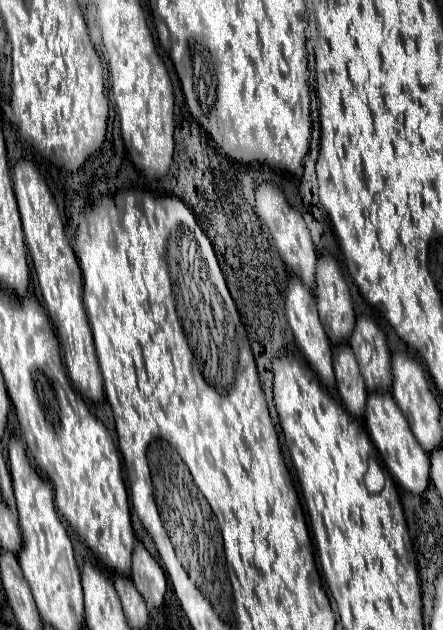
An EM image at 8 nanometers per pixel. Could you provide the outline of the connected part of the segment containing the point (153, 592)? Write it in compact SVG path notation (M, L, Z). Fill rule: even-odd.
M137 540L133 552L133 574L131 580L139 594L145 598L149 608L159 608L163 604L163 596L167 592L167 578L159 562L145 550L145 546Z

